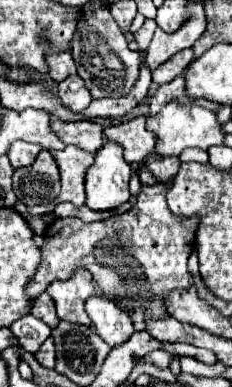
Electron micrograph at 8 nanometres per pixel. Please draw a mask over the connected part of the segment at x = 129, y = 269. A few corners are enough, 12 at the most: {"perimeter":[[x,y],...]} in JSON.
{"perimeter":[[171,182],[133,208],[45,230],[33,300],[83,266],[145,328],[151,296],[187,288],[197,216],[175,216]]}

